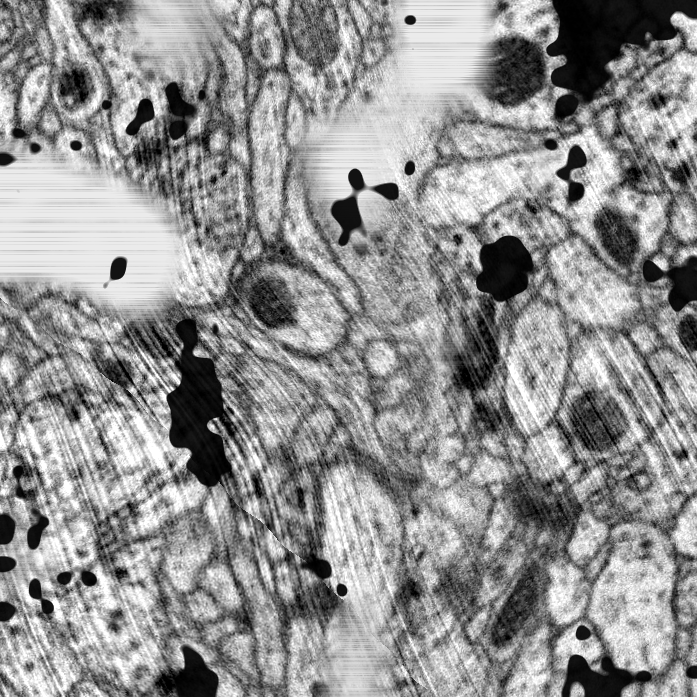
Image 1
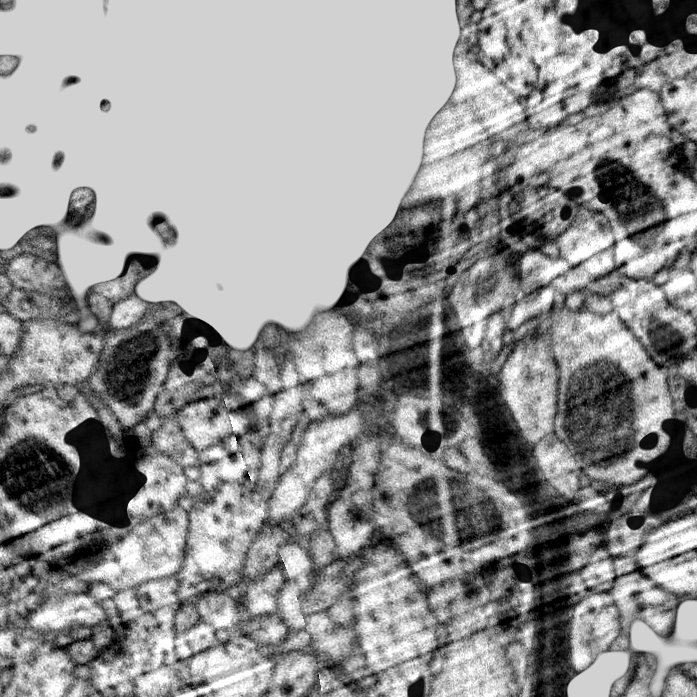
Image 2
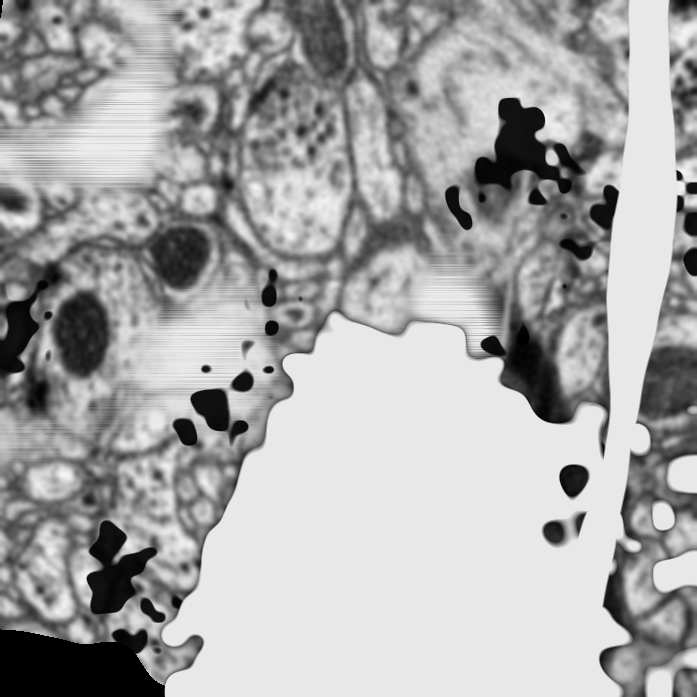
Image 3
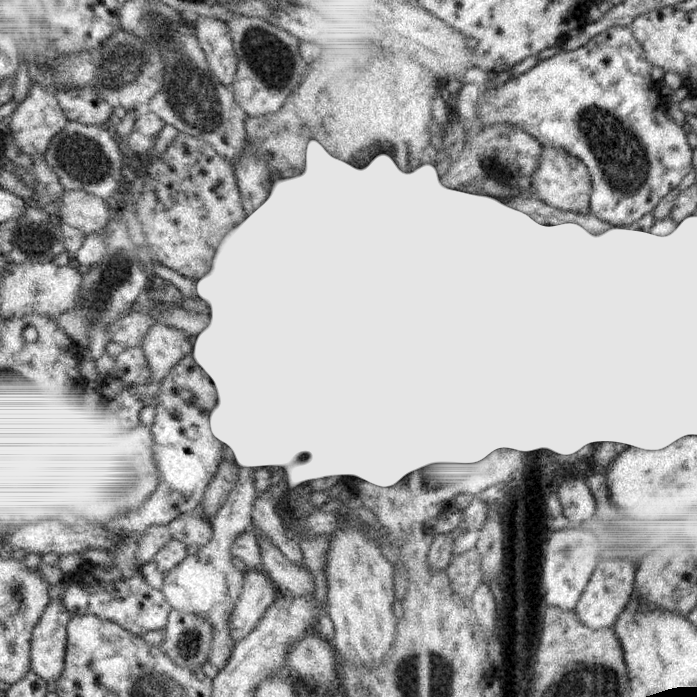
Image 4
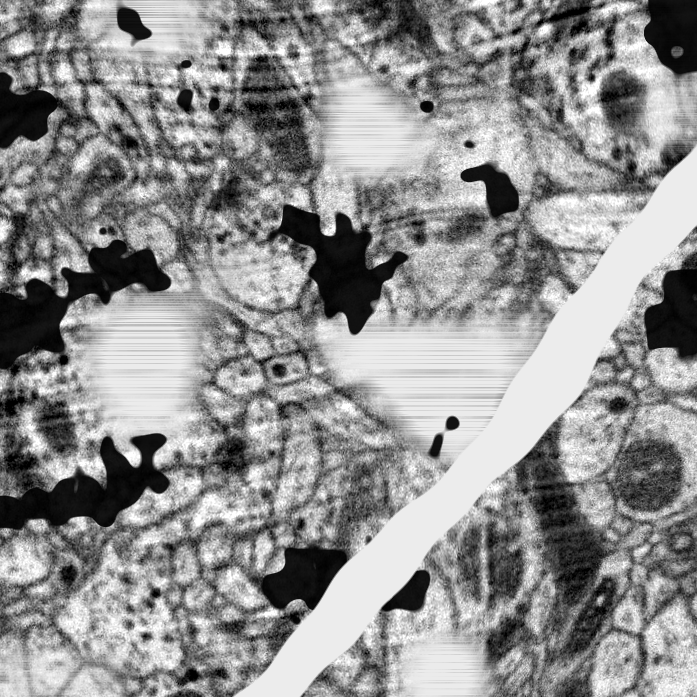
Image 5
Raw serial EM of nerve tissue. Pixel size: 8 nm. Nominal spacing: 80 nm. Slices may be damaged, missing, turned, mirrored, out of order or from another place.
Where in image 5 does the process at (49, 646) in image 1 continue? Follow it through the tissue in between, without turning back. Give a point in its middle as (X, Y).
(52, 660)

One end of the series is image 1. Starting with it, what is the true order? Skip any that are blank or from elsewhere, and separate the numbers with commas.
1, 5, 3, 2, 4

